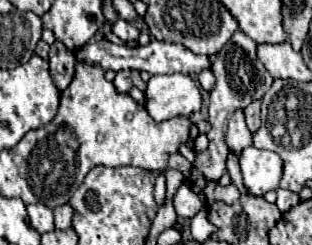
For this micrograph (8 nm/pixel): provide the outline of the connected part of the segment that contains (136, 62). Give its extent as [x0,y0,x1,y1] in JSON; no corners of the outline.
[77,40,211,74]

